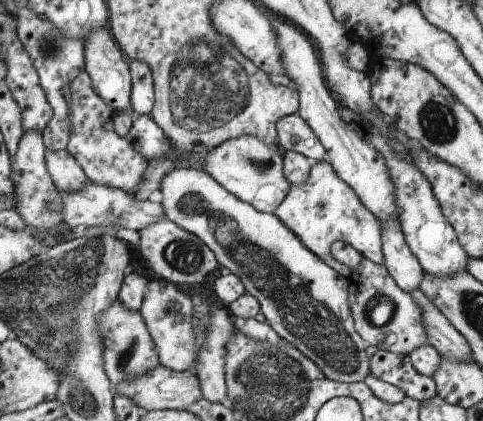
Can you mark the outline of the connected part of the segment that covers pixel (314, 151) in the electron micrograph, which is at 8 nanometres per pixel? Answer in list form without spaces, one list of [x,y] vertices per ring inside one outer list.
[[[298,113],[277,122],[277,144],[282,151],[299,152],[312,162],[324,161],[327,155],[310,125]]]

